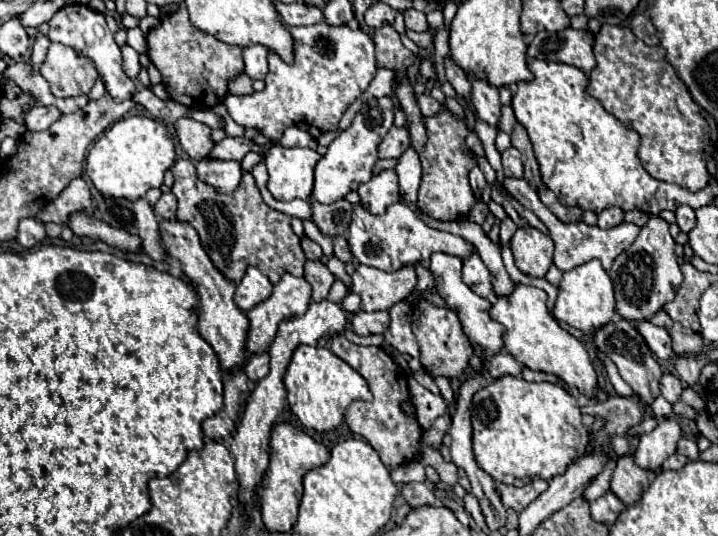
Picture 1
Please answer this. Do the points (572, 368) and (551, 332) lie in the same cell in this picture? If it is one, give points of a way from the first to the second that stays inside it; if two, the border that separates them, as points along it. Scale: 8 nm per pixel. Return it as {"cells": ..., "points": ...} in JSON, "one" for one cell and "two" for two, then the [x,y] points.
{"cells":"one","points":[[551,353]]}

